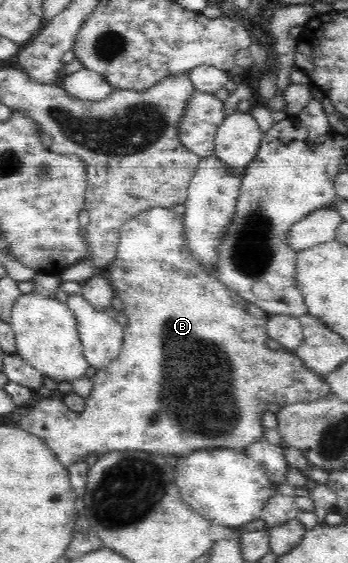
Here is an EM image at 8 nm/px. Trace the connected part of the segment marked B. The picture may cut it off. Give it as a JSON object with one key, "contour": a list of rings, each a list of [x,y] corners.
{"contour":[[[214,156],[203,158],[197,167],[193,179],[191,179],[187,199],[184,203],[185,212],[182,215],[173,212],[172,208],[152,207],[135,215],[133,219],[126,222],[121,227],[117,253],[113,263],[108,266],[109,277],[111,277],[114,293],[124,303],[124,310],[121,312],[128,318],[128,324],[124,327],[123,345],[119,355],[111,363],[103,366],[91,380],[93,388],[88,398],[86,398],[85,409],[77,413],[71,411],[60,397],[48,397],[42,400],[35,400],[31,405],[30,412],[19,422],[19,429],[23,429],[42,439],[58,457],[58,460],[67,468],[73,491],[83,495],[85,485],[87,485],[88,473],[90,467],[84,460],[87,455],[95,453],[101,457],[103,453],[109,451],[153,451],[159,455],[182,455],[193,450],[213,449],[213,447],[244,449],[250,443],[264,439],[264,429],[262,414],[267,410],[268,403],[277,403],[280,406],[286,406],[301,401],[315,401],[325,399],[330,393],[329,384],[326,382],[325,375],[313,372],[303,365],[295,351],[280,349],[271,350],[267,347],[265,340],[268,338],[266,332],[267,319],[269,314],[260,307],[245,301],[234,291],[231,291],[214,274],[215,263],[217,263],[217,245],[223,241],[228,228],[232,225],[233,215],[235,215],[235,203],[240,194],[241,178],[228,171],[225,163]]]}

